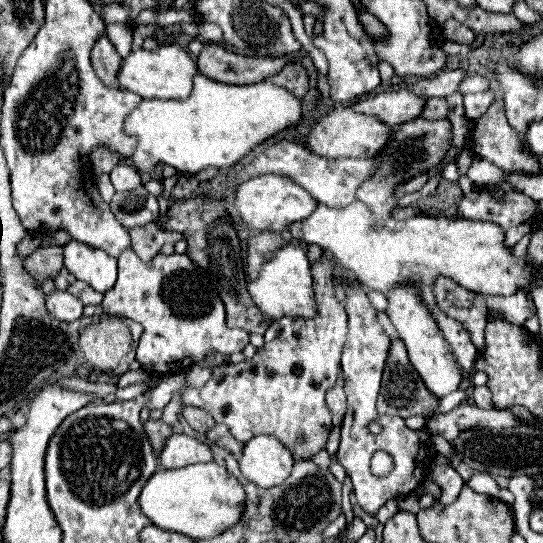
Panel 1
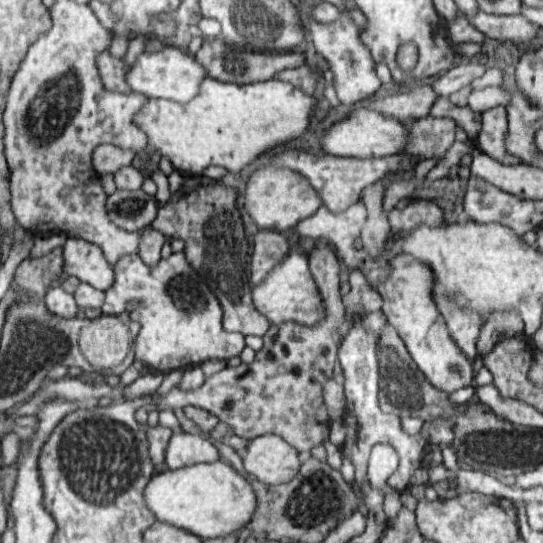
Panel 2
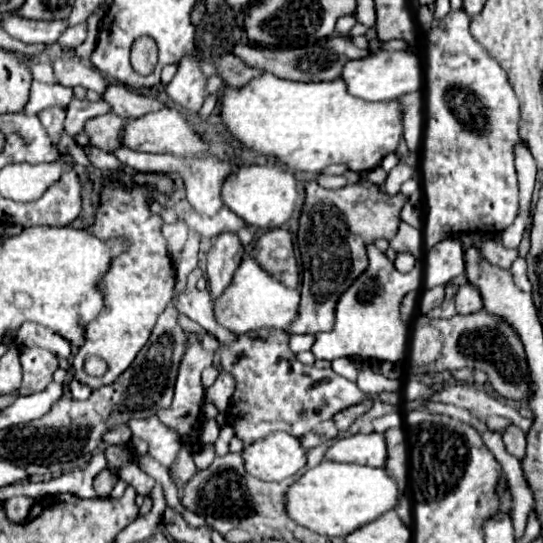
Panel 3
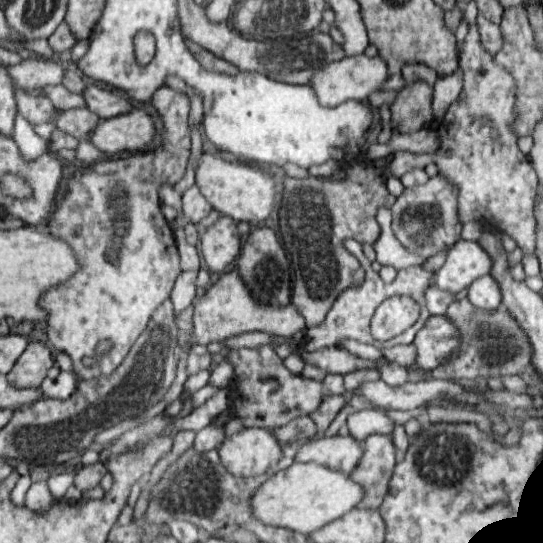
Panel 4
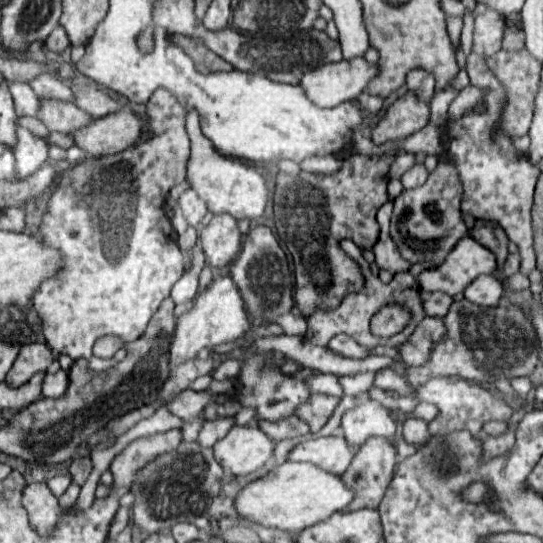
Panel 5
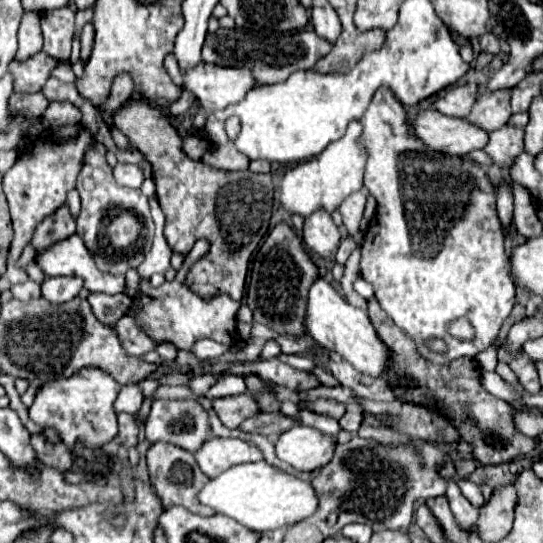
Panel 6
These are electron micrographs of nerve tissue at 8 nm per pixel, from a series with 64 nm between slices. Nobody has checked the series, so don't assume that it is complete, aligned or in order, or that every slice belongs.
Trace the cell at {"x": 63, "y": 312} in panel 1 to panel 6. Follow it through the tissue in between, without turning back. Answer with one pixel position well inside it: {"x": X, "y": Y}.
{"x": 58, "y": 291}

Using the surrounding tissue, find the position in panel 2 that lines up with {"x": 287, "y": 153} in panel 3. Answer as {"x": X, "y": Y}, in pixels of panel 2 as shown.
{"x": 262, "y": 153}

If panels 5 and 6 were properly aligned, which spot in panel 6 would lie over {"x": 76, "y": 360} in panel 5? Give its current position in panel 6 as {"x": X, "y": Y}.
{"x": 466, "y": 360}

